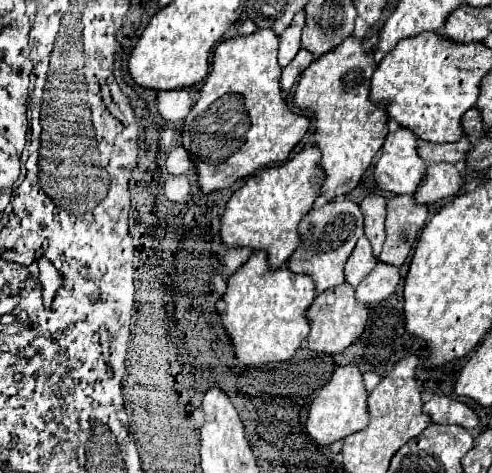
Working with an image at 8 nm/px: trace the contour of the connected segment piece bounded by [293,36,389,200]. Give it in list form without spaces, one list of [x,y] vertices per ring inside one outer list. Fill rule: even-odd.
[[[351,36],[333,52],[317,58],[297,84],[295,106],[315,118],[315,146],[321,152],[319,164],[325,172],[321,194],[327,200],[345,196],[359,184],[387,136],[387,112],[369,100],[369,84],[375,68],[373,54],[363,52],[363,40]]]

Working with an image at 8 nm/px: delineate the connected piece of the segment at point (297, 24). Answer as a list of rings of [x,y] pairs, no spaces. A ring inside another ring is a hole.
[[[297,12],[289,28],[279,36],[279,66],[285,68],[301,48],[301,30],[305,26],[305,12]]]

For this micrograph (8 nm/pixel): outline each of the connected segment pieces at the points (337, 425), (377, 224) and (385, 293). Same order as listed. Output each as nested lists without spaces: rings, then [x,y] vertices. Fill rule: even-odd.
[[[347,364],[347,366],[341,366],[333,372],[331,382],[325,384],[321,388],[319,396],[311,402],[307,422],[305,422],[305,430],[309,432],[309,436],[313,438],[315,444],[329,446],[329,444],[333,444],[333,442],[337,442],[349,434],[363,430],[367,426],[367,422],[369,422],[367,390],[363,386],[361,372],[357,370],[355,364]]]
[[[367,194],[361,202],[365,236],[373,246],[373,256],[379,258],[385,242],[385,198],[379,194]]]
[[[379,262],[369,272],[369,276],[357,286],[357,290],[355,290],[357,302],[373,304],[373,302],[387,300],[395,292],[395,288],[399,284],[399,278],[401,276],[399,276],[399,270],[395,266]]]

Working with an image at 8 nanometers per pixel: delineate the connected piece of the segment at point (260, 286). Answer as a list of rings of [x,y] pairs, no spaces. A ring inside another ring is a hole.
[[[255,252],[227,280],[227,292],[223,294],[227,308],[219,312],[221,324],[231,338],[237,360],[245,366],[289,360],[309,334],[305,312],[315,296],[317,292],[311,276],[293,274],[285,266],[271,270],[265,252]]]

